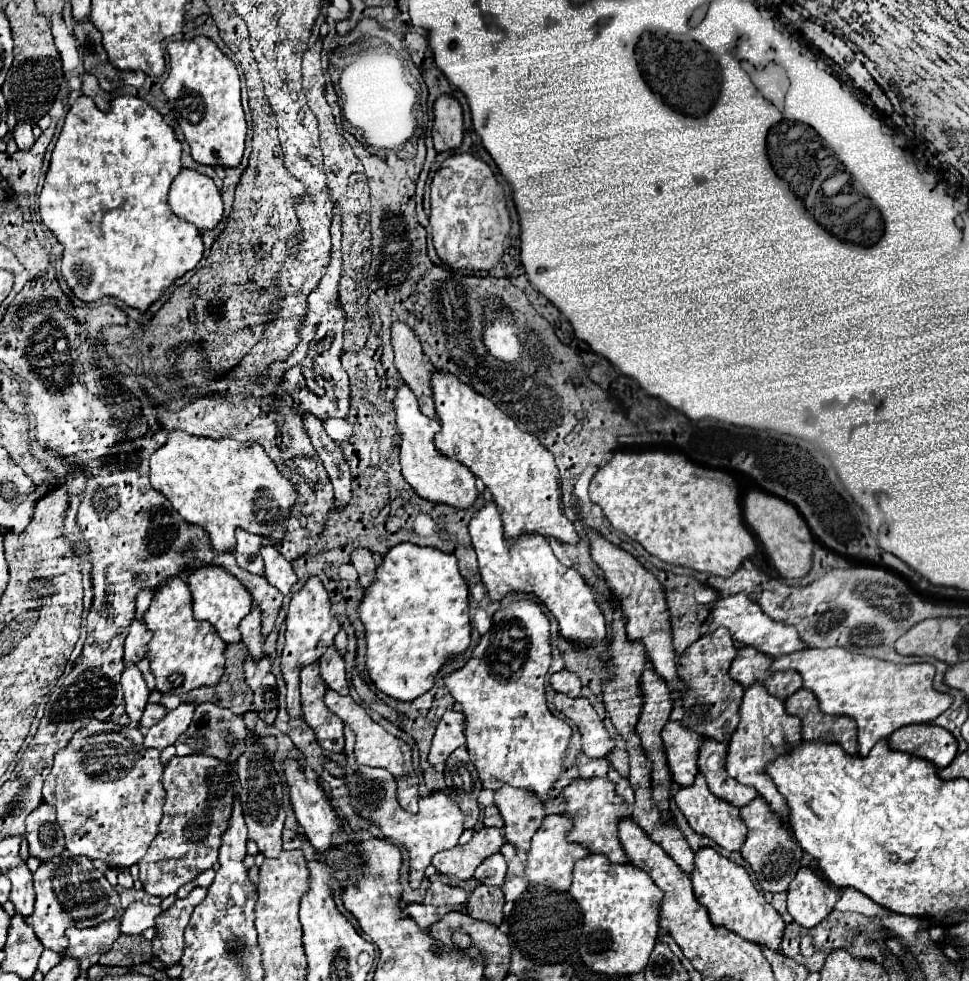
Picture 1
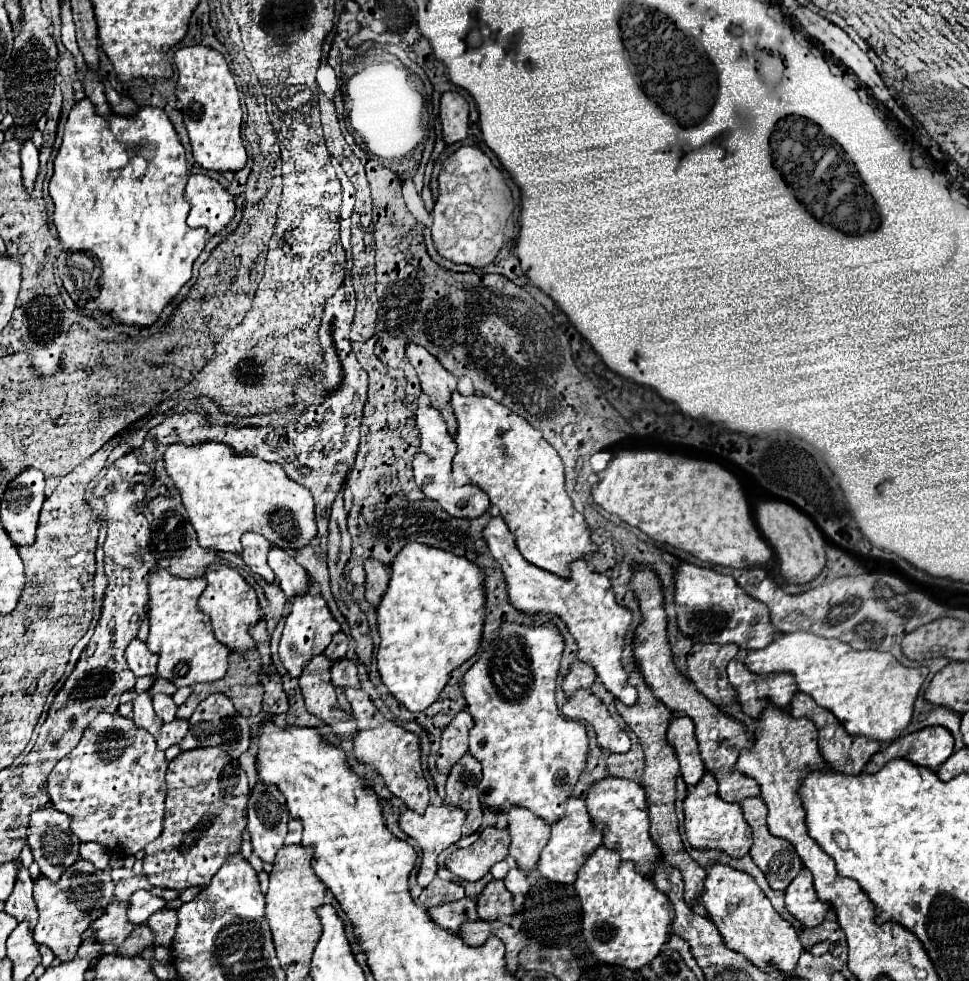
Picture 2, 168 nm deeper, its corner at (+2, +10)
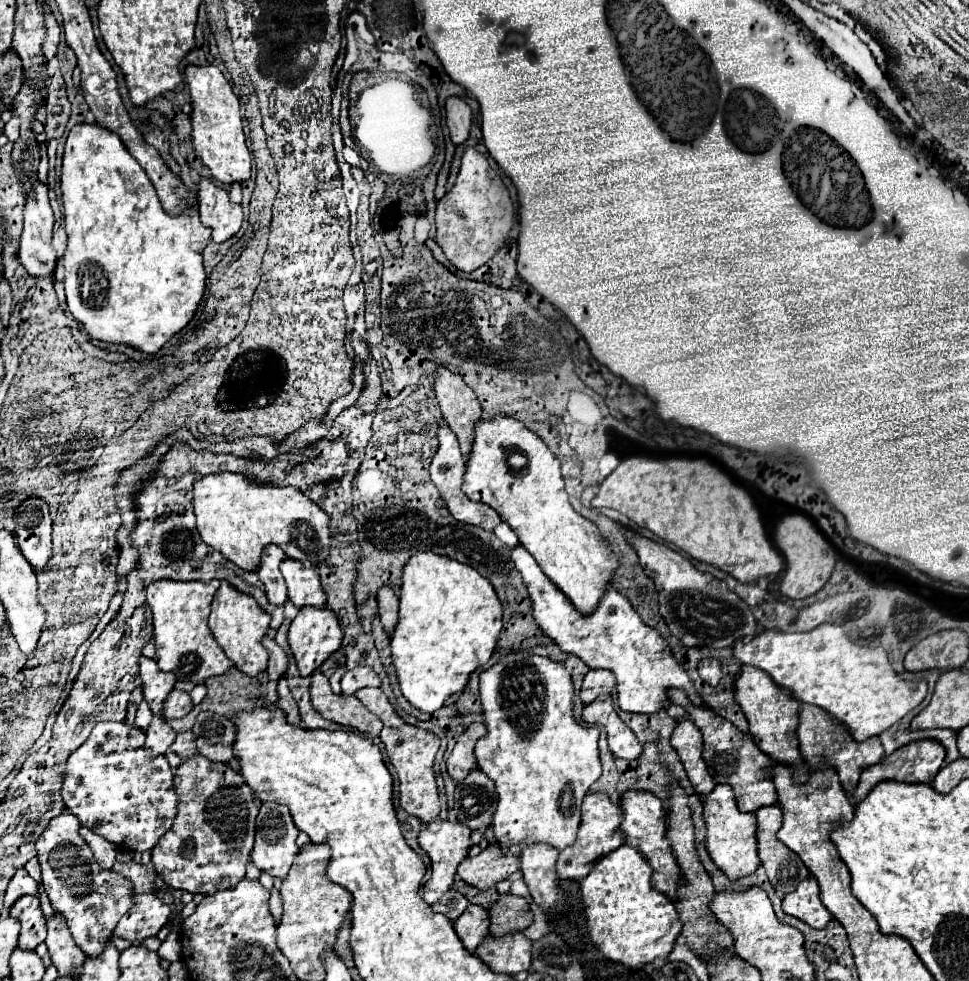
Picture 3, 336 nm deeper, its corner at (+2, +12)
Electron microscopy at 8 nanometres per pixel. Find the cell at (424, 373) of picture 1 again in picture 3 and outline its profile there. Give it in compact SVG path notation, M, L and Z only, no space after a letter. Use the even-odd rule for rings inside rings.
M438 369L434 389L442 415L448 421L450 429L456 433L462 455L468 459L468 453L472 451L476 419L482 419L482 407L462 377L448 369Z

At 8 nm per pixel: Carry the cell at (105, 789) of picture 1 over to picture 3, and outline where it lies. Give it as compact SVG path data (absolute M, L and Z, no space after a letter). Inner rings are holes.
M98 723L92 735L70 755L66 763L66 777L62 783L62 799L80 823L120 849L130 851L150 851L158 839L172 827L178 813L178 795L174 791L174 769L168 765L166 757L150 757L146 747L146 737L140 729L126 723Z

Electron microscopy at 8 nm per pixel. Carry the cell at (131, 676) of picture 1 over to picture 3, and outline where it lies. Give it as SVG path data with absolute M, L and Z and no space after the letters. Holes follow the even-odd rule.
M154 715L152 723L146 731L146 745L148 745L148 749L152 749L152 757L166 755L172 745L172 739L176 739L176 731L162 717Z

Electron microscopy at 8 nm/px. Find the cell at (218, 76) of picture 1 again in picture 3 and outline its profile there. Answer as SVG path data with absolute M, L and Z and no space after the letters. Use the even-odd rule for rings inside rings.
M186 67L186 83L192 97L192 137L196 155L212 171L212 175L226 183L244 183L250 179L250 151L246 147L246 137L242 131L240 101L234 95L230 83L220 73L218 67Z

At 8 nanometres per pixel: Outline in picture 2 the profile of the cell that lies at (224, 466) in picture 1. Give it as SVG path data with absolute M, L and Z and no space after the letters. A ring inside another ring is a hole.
M204 441L198 445L184 445L184 443L168 445L164 451L164 469L172 479L174 487L180 491L188 519L198 533L200 547L204 549L240 553L242 551L240 537L246 531L254 531L272 541L272 545L294 551L298 547L304 547L316 535L314 501L310 491L292 481L278 463L268 463L248 453L236 453L226 443Z

